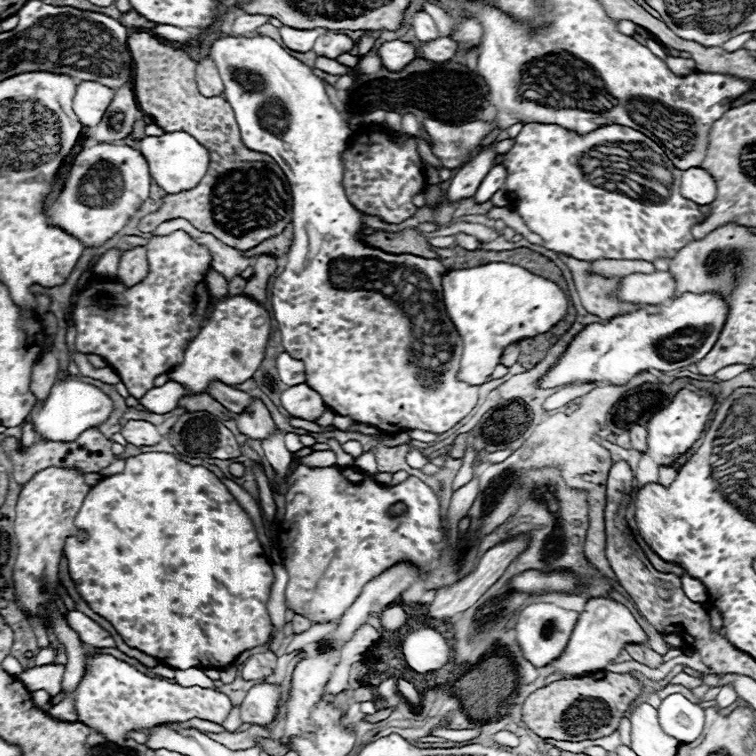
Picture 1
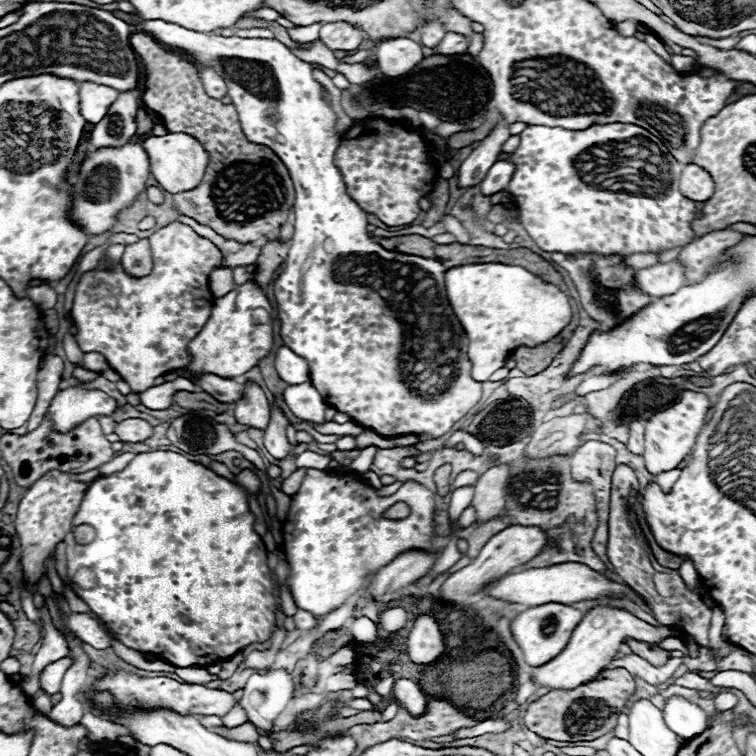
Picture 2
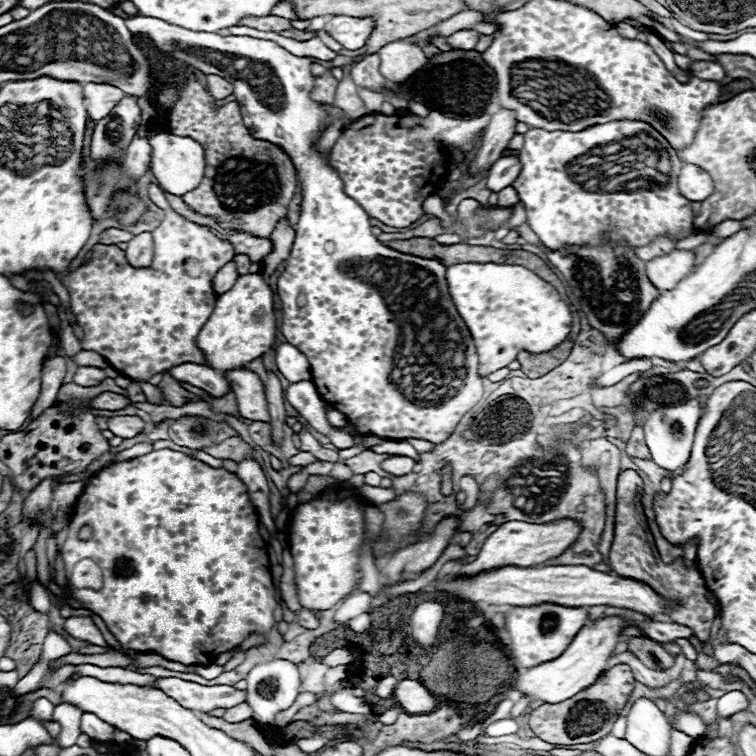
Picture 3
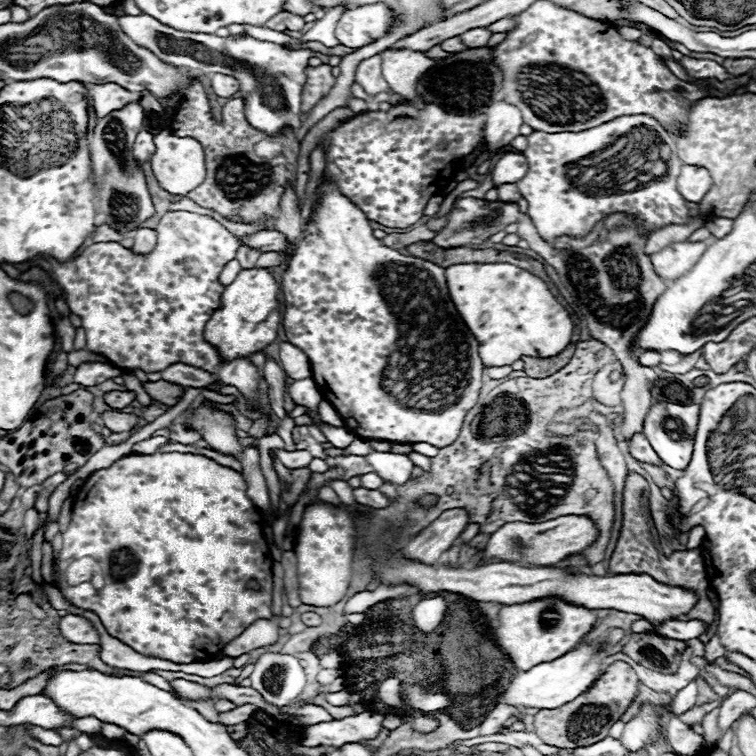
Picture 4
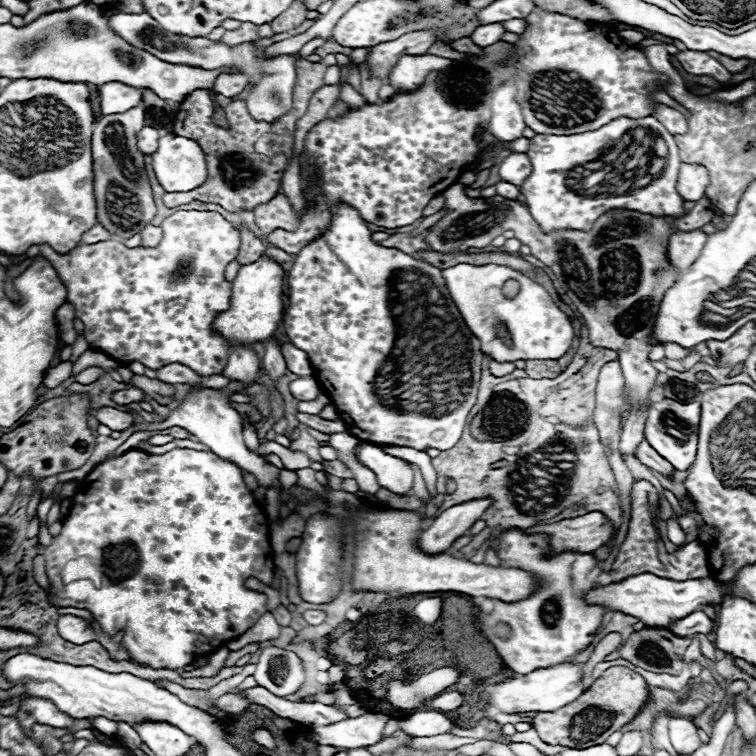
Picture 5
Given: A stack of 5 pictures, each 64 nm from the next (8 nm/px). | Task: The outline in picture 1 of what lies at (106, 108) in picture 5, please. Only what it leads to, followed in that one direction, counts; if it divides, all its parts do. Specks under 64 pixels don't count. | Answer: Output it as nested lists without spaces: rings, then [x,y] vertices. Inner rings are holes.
[[[80,82],[72,100],[72,110],[84,126],[96,126],[102,120],[112,96],[114,90],[108,86],[98,82]]]

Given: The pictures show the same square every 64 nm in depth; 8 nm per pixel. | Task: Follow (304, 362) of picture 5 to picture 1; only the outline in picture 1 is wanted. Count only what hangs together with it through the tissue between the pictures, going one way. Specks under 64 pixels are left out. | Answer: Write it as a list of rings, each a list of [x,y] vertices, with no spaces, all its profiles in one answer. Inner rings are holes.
[[[282,352],[276,358],[276,368],[278,368],[278,376],[286,386],[294,386],[294,384],[302,384],[304,382],[304,364],[300,360],[294,360],[290,354]]]

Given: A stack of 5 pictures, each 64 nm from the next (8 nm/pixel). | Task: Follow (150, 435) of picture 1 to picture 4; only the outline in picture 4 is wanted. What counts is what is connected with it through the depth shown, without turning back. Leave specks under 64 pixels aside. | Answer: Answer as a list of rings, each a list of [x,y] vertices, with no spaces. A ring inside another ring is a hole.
[[[108,410],[102,414],[102,420],[104,420],[104,426],[112,432],[134,432],[136,430],[136,424],[138,424],[138,416],[134,414],[122,414],[122,412],[116,412],[116,410]]]

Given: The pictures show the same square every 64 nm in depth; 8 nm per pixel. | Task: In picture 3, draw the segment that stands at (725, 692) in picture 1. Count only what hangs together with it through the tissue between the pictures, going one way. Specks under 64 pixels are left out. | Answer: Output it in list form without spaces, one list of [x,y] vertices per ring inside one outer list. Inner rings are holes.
[[[728,692],[724,696],[718,698],[718,704],[716,704],[716,710],[720,716],[732,716],[734,712],[740,712],[748,706],[748,700],[742,692]]]

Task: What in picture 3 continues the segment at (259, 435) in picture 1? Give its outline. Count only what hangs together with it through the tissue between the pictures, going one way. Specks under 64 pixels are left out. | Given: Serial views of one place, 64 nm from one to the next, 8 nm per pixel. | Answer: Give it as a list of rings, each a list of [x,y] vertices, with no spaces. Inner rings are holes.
[[[246,368],[236,372],[226,372],[224,376],[230,380],[232,390],[236,394],[240,418],[252,422],[268,422],[270,420],[268,400],[260,378],[254,372],[248,372]]]

